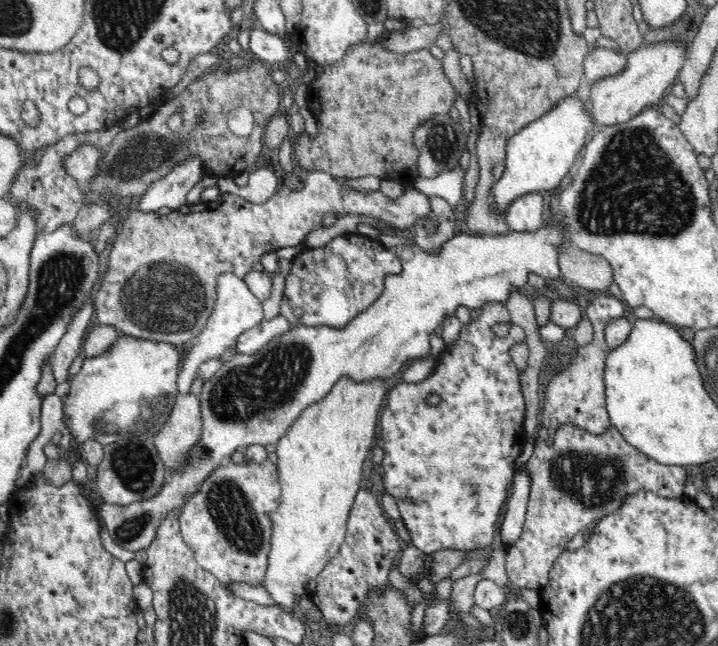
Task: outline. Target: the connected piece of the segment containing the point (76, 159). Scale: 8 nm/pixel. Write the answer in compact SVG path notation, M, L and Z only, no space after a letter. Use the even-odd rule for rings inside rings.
M90 144L80 146L68 158L64 158L64 172L84 188L98 174L98 168L102 162L100 154L104 154L104 152Z

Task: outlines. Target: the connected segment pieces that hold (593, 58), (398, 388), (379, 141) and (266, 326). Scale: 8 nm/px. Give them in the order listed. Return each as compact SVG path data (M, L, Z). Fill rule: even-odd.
M596 48L584 60L586 80L594 84L594 82L600 82L604 78L612 78L612 76L620 74L626 68L626 64L628 64L626 56L618 56L610 50Z
M488 302L480 316L470 324L470 326L464 326L460 338L450 344L442 358L438 360L436 364L436 370L422 382L422 384L396 384L394 390L388 394L388 400L386 400L386 408L382 412L382 438L384 438L384 444L380 444L384 450L386 450L386 458L382 462L382 472L384 472L384 486L388 490L388 494L396 496L398 498L398 504L400 504L400 514L402 514L402 522L404 526L408 528L410 536L412 536L412 544L426 552L426 554L434 554L434 552L440 552L440 550L466 550L466 552L474 552L478 548L484 548L484 546L490 546L494 542L494 536L498 534L498 528L500 528L500 514L504 510L504 504L508 502L510 494L512 494L512 484L514 484L514 476L516 476L516 460L522 456L522 444L526 440L526 432L524 432L524 424L526 424L526 396L524 396L524 386L522 386L522 380L520 380L520 368L514 364L512 356L510 356L510 350L518 344L524 344L526 342L526 332L518 326L514 332L510 332L510 336L506 340L498 338L494 334L494 326L496 324L510 324L512 322L512 314L506 306L506 302L498 304L498 302Z
M364 42L350 46L348 56L342 62L334 62L330 66L324 66L324 76L308 86L308 108L314 108L320 120L320 138L312 140L302 138L300 142L296 136L290 134L290 140L294 144L294 152L298 154L296 160L304 168L318 168L318 172L326 172L340 178L386 178L386 180L404 180L412 178L418 170L418 148L414 142L414 132L424 122L432 120L432 116L450 114L454 102L456 102L456 90L450 82L444 66L440 60L438 64L432 62L432 52L414 52L414 54L398 54L388 50L384 44L376 42Z
M284 316L272 318L272 320L264 320L262 324L258 324L256 328L252 328L250 332L242 334L236 342L236 352L240 354L258 354L258 352L266 352L272 346L274 338L280 338L284 334L290 334L292 326Z

